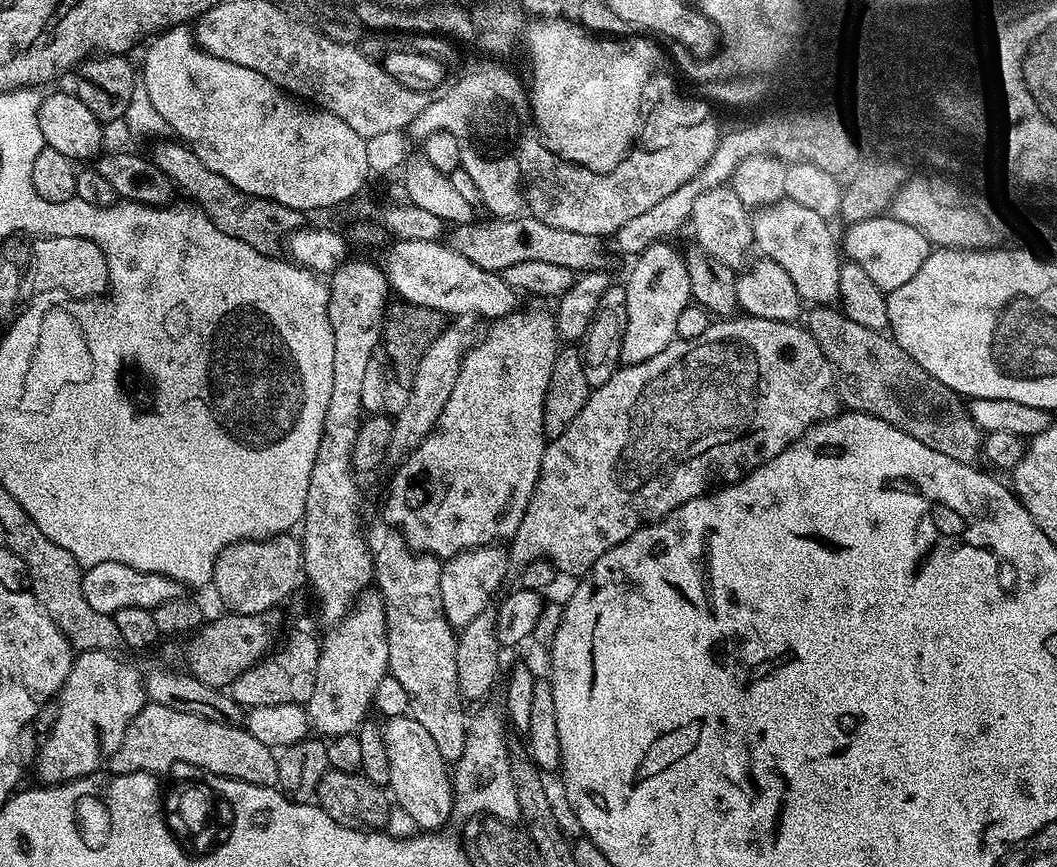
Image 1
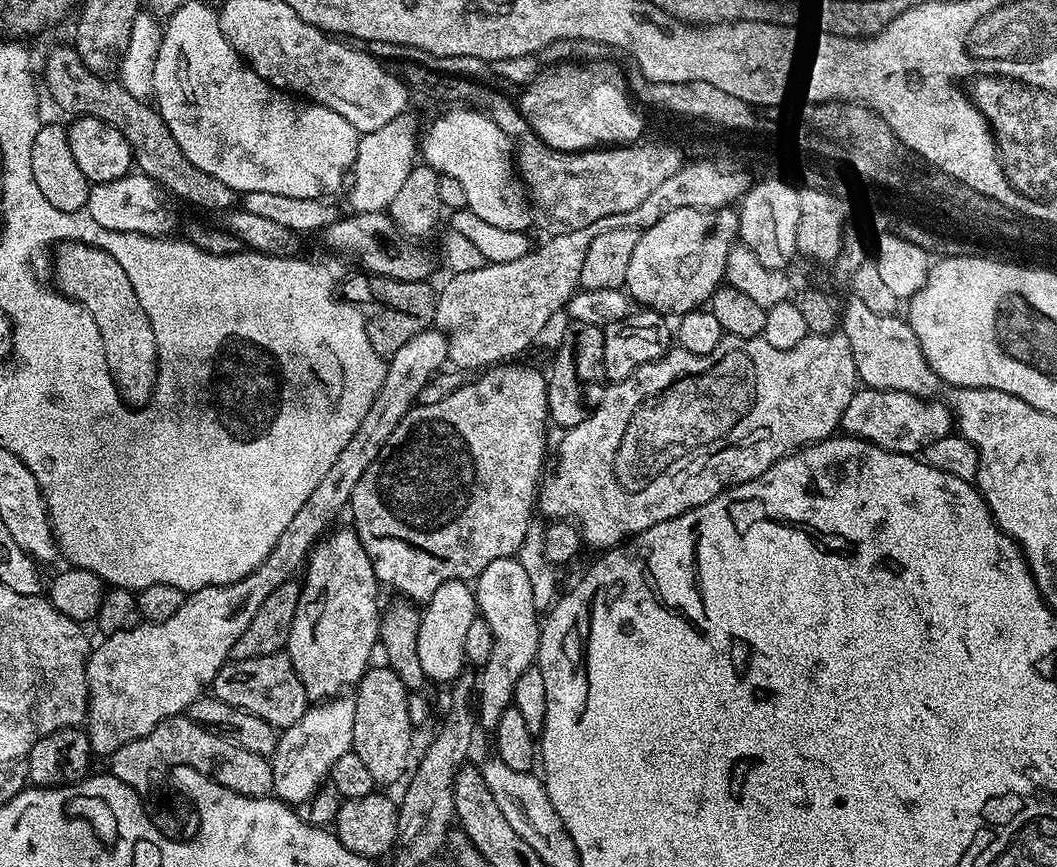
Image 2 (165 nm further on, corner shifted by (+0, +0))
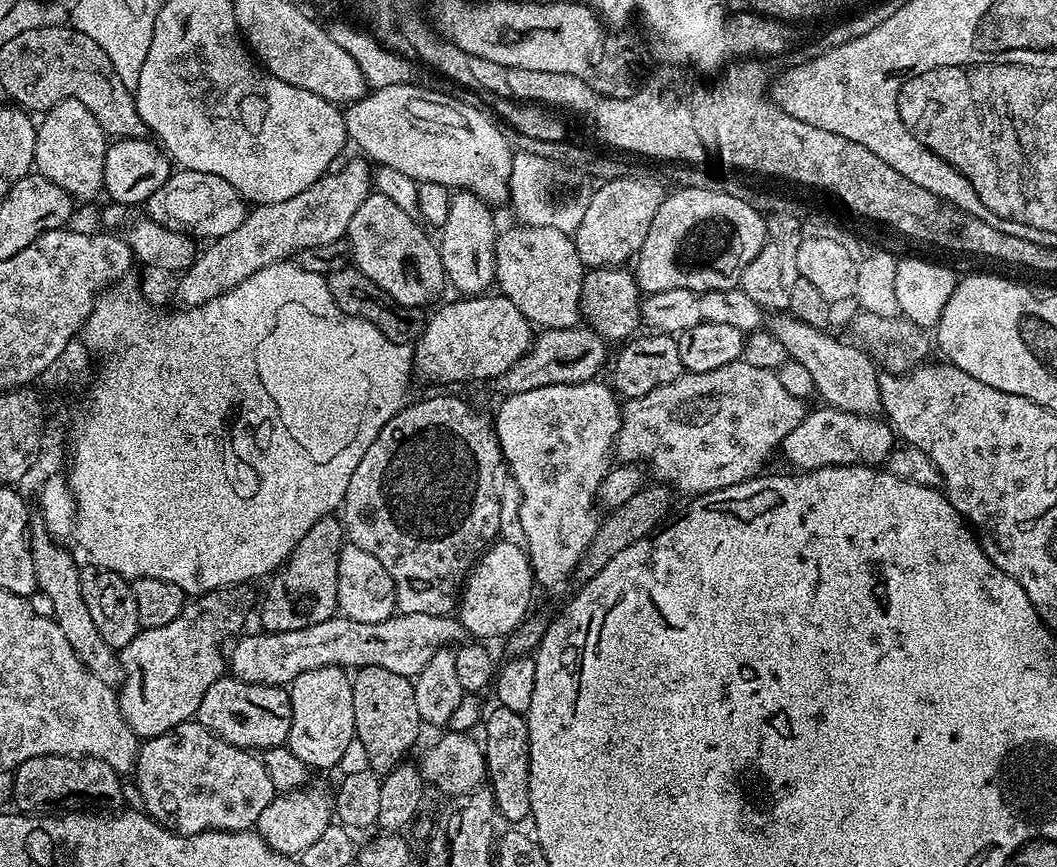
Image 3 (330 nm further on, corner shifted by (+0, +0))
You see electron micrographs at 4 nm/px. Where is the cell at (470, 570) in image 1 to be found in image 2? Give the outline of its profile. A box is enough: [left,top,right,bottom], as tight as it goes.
[418,580,478,685]

